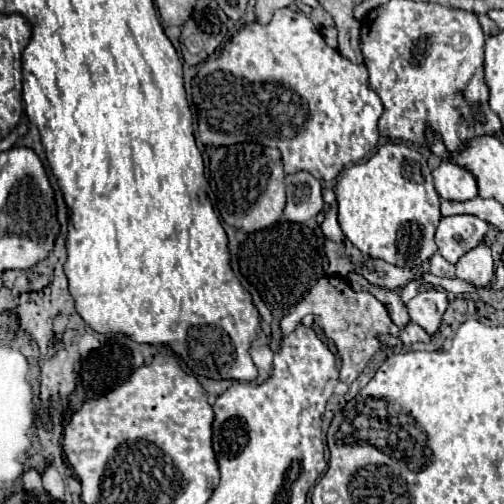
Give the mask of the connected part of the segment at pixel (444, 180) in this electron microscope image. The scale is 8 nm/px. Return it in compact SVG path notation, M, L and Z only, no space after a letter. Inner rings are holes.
M442 161L434 171L434 187L442 199L468 201L478 195L474 175L454 161Z

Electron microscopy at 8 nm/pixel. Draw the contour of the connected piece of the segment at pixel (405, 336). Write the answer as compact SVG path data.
M416 325L404 327L400 339L402 339L406 345L408 345L408 343L414 343L414 341L430 341L430 337L428 337L420 327L416 327Z

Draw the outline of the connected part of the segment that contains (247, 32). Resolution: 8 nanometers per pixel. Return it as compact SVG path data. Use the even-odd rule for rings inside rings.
M278 9L272 17L272 21L268 25L260 25L260 23L250 23L244 29L240 29L224 47L222 55L218 59L210 59L198 65L198 87L202 93L202 103L198 109L198 133L200 133L200 141L204 145L234 145L234 143L242 143L242 141L256 141L260 145L266 147L276 147L282 151L282 159L284 159L284 169L286 173L296 173L296 171L308 171L312 173L316 179L320 181L334 181L338 177L338 173L344 169L344 165L348 163L356 163L360 161L364 155L368 155L376 143L378 143L378 119L382 115L382 103L380 97L368 87L368 71L364 65L354 65L348 59L344 59L336 49L328 47L326 41L322 39L322 33L316 29L316 25L300 11L296 9Z

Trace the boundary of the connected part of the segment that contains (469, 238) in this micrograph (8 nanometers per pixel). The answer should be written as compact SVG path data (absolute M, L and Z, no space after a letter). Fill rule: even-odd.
M474 215L442 217L436 229L438 253L446 261L456 263L462 255L466 255L470 249L474 249L484 241L486 231L488 231L488 223Z

